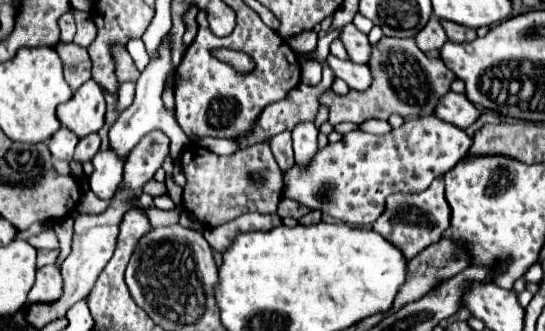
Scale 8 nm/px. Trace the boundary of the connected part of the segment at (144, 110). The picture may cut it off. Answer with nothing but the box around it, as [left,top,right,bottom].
[109,32,189,162]

